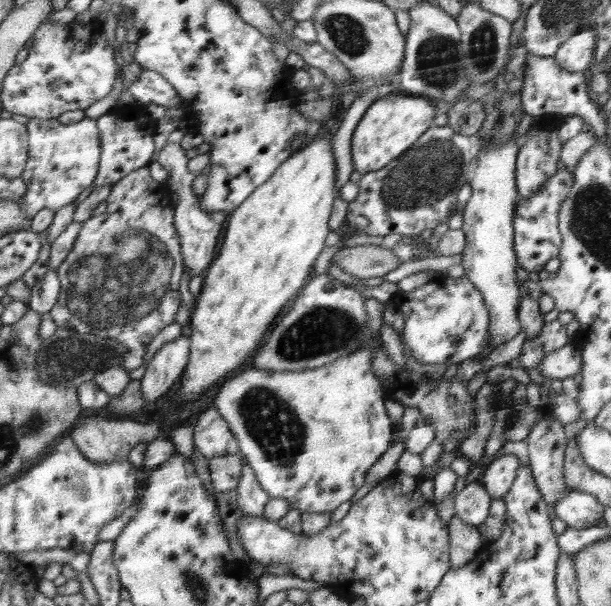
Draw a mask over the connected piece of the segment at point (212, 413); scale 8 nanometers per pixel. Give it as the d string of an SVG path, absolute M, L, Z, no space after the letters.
M208 408L198 417L198 422L194 426L193 439L191 444L195 446L204 457L208 460L212 458L224 457L240 453L240 442L233 434L229 427L229 422L221 415L221 412L216 411L216 408Z

